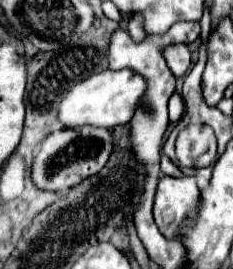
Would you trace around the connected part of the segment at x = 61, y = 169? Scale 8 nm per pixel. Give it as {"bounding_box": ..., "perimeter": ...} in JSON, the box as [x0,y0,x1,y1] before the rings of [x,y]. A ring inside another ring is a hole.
{"bounding_box":[31,128,113,192],"perimeter":[[[75,128],[75,130],[55,130],[49,134],[41,150],[37,152],[33,166],[31,166],[31,180],[39,190],[51,190],[51,192],[63,192],[77,184],[81,184],[85,178],[97,174],[103,164],[107,162],[113,148],[111,132],[105,128]]]}

